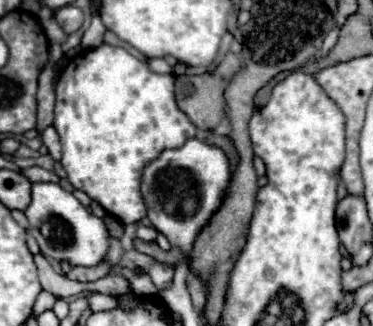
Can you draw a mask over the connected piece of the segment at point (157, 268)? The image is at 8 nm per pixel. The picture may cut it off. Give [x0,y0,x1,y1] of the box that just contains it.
[148,262,174,290]

